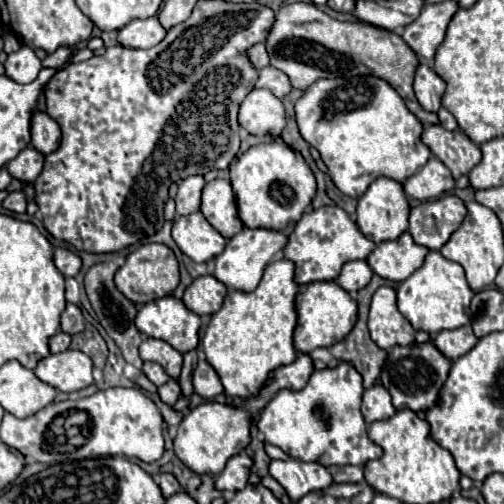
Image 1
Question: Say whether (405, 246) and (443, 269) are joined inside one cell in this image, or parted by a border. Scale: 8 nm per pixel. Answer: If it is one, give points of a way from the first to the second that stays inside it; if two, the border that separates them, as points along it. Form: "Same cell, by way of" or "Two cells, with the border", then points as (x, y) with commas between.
Two cells, with the border (399, 284), (421, 268), (430, 251)

